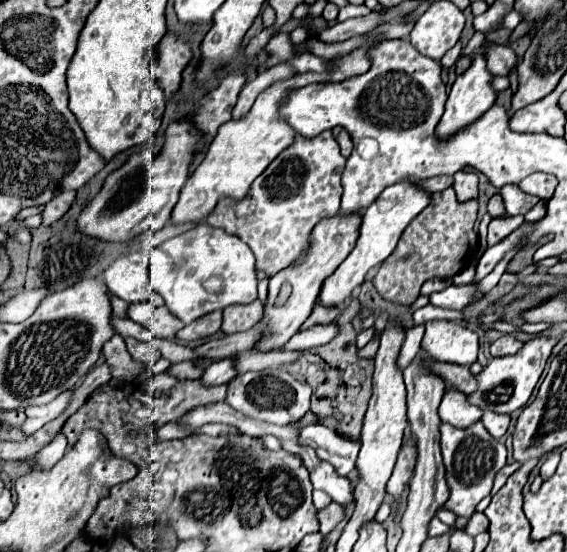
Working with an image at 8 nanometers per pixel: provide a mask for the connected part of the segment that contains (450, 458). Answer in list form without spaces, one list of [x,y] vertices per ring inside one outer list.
[[[481,421],[465,429],[457,429],[443,423],[439,431],[441,431],[441,453],[447,467],[447,483],[451,489],[451,497],[445,503],[445,509],[451,509],[459,517],[471,517],[475,513],[477,503],[489,495],[495,473],[505,465],[507,455],[505,445],[493,439]]]

